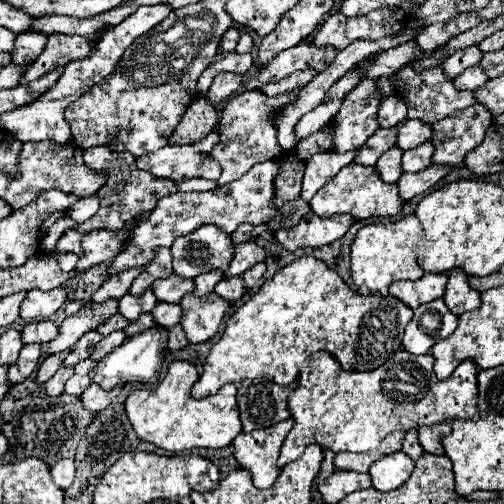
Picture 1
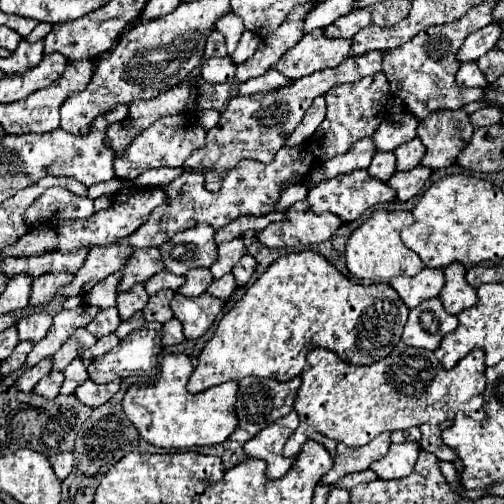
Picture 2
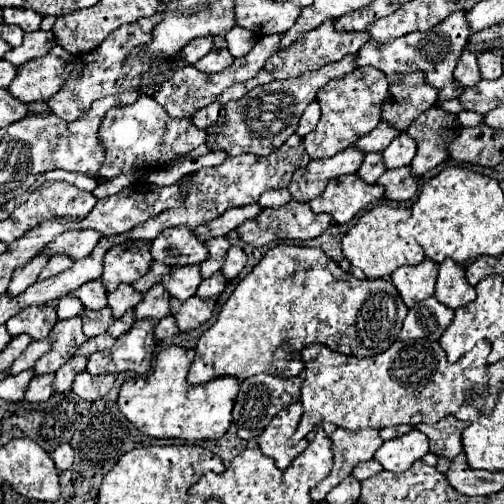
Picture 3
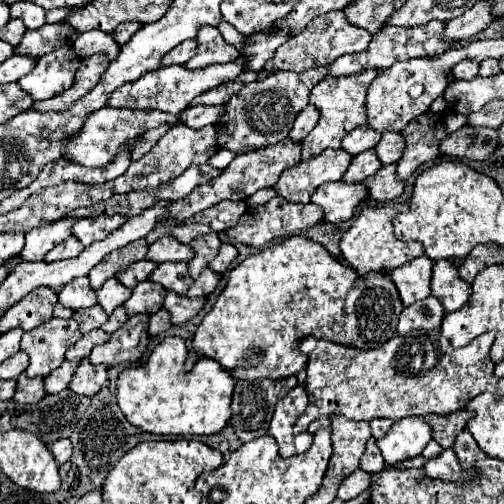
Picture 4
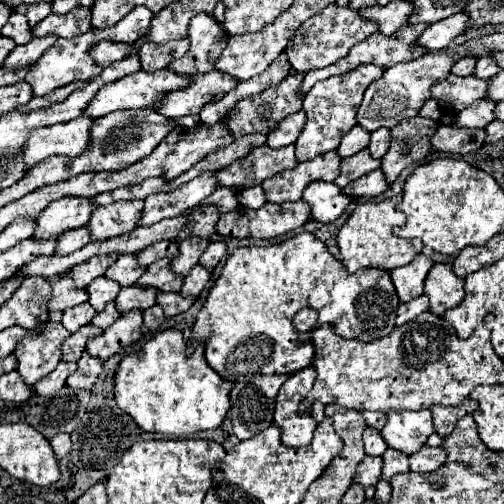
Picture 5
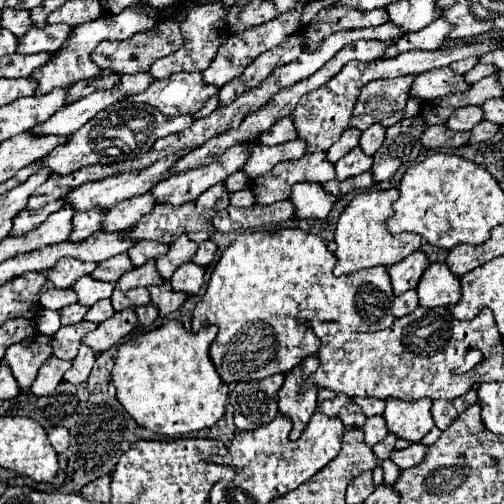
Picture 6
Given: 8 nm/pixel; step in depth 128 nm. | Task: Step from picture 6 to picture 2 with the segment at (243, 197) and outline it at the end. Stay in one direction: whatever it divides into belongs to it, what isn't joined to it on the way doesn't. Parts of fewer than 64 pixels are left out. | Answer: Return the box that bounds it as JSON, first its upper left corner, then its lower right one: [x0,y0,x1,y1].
[276,184,308,210]

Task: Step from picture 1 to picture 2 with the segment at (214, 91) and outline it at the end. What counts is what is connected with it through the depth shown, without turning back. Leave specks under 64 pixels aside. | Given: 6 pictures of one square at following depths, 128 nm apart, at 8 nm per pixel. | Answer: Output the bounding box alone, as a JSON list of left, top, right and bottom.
[200,56,234,82]

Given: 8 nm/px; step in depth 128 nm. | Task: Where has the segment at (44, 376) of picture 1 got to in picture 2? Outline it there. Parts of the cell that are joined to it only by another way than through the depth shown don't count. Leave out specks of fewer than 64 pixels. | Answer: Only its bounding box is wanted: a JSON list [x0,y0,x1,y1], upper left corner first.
[16,358,52,392]

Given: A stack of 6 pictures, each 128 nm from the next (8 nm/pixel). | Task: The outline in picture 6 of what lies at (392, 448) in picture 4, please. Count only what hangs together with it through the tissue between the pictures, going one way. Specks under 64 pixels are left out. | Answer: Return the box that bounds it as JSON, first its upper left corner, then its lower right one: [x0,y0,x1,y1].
[386,400,432,442]

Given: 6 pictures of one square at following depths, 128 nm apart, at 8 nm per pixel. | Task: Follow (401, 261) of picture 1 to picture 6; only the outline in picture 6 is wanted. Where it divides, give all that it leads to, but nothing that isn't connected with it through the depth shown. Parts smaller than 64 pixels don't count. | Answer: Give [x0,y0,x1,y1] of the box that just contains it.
[334,188,422,276]

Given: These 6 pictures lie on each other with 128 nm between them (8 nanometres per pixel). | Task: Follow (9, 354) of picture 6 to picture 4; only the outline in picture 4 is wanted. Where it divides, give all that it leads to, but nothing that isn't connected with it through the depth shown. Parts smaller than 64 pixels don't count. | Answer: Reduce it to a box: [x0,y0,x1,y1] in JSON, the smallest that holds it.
[20,318,80,378]

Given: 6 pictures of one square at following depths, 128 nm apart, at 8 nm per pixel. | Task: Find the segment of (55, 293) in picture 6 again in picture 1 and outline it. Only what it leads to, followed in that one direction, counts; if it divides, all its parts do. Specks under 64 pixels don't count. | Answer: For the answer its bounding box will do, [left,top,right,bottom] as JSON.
[92,268,142,302]

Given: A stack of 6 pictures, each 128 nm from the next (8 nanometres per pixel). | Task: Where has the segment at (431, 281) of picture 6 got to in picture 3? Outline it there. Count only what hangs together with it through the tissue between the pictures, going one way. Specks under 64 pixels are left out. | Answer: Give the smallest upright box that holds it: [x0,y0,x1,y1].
[436,260,476,310]

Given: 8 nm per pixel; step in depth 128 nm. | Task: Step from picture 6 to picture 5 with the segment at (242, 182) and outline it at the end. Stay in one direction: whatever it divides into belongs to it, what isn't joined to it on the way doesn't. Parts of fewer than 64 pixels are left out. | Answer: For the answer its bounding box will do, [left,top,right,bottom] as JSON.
[208,188,238,212]

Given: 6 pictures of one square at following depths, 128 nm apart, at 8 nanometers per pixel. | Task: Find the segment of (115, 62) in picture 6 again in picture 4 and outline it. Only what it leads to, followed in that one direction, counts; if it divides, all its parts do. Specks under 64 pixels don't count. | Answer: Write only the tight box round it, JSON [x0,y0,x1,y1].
[76,30,196,68]

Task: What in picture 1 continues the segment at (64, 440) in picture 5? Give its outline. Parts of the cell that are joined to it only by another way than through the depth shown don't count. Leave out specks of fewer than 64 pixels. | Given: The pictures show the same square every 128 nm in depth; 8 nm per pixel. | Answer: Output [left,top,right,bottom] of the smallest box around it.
[52,458,74,488]

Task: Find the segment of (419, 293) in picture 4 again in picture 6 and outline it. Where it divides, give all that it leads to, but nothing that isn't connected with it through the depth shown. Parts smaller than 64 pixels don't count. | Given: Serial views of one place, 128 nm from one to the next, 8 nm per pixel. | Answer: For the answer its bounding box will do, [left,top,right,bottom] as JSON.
[388,252,430,296]

